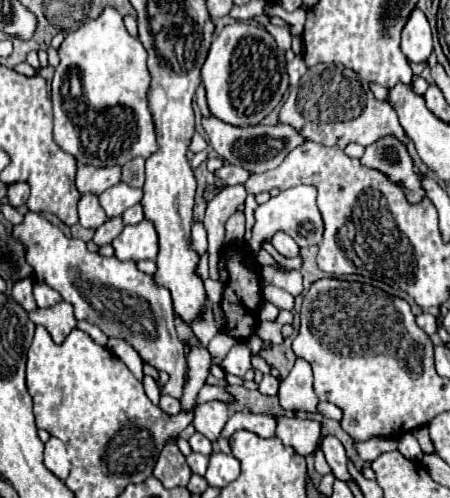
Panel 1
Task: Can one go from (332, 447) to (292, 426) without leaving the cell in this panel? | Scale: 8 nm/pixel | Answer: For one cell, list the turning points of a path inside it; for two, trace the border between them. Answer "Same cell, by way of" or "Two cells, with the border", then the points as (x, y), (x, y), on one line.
Two cells, with the border (322, 438), (322, 450), (325, 459), (327, 460), (327, 463), (331, 466), (332, 474)

